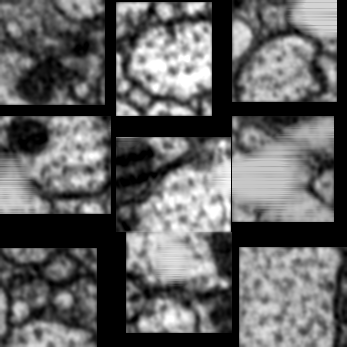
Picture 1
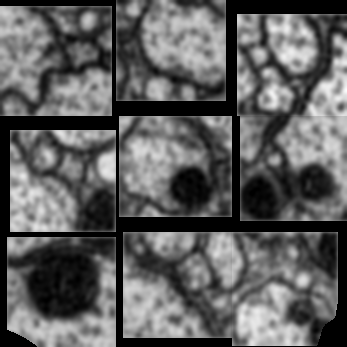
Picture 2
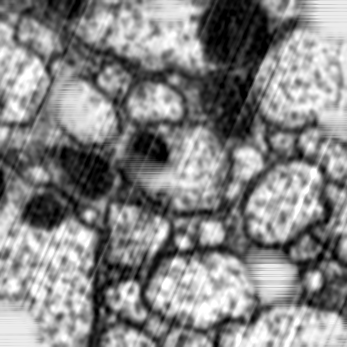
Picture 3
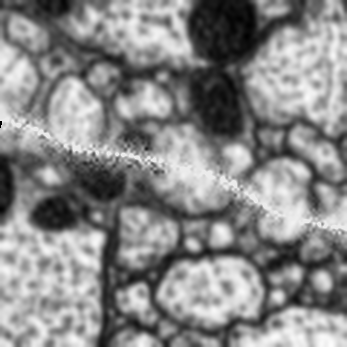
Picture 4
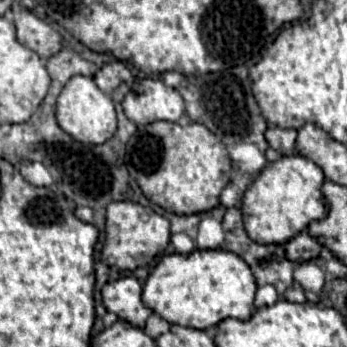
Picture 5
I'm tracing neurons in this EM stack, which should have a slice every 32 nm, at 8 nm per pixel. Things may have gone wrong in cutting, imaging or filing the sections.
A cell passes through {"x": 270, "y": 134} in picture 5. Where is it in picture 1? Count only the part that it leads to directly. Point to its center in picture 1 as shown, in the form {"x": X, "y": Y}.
{"x": 276, "y": 18}

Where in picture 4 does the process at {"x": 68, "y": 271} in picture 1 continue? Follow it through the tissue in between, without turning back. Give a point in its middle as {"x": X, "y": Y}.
{"x": 316, "y": 250}

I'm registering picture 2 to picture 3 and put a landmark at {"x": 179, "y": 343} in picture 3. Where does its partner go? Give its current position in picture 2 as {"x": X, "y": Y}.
{"x": 246, "y": 31}

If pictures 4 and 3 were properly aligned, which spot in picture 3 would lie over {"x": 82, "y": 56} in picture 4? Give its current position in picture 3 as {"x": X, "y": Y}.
{"x": 92, "y": 58}

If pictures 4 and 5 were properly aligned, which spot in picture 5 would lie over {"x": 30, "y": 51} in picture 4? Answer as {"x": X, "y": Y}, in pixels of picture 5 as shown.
{"x": 40, "y": 53}

